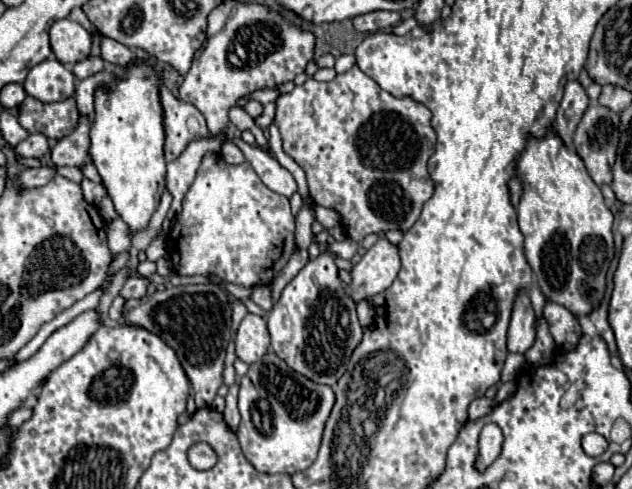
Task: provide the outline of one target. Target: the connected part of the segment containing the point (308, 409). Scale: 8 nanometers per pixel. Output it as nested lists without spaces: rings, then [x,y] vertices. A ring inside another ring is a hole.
[[[268,351],[262,359],[250,365],[248,373],[240,379],[240,393],[238,393],[238,409],[240,409],[240,427],[238,427],[238,441],[242,447],[244,457],[262,473],[296,473],[308,469],[316,455],[322,441],[324,423],[334,407],[334,391],[328,385],[320,385],[310,381],[308,377],[296,373],[288,367],[274,351]]]

